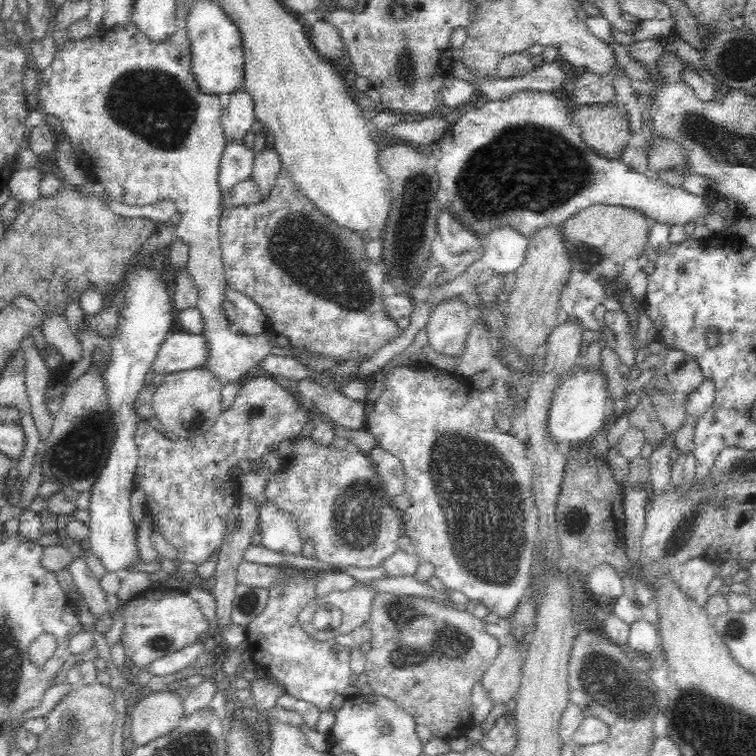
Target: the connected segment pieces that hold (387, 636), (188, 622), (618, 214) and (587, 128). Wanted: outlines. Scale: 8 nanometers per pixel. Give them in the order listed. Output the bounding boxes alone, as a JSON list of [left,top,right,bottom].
[[364,592,500,740],[122,594,210,670],[558,206,654,282],[572,102,632,160]]

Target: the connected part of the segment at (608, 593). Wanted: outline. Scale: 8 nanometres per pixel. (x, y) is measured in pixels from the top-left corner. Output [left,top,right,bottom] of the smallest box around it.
[586,564,624,608]

